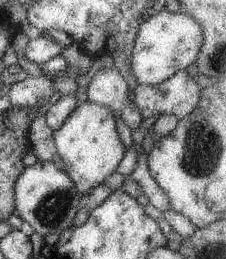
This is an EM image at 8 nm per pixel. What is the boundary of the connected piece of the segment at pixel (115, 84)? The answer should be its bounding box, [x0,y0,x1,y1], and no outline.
[87,69,143,129]

